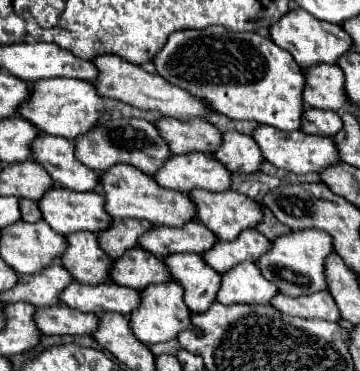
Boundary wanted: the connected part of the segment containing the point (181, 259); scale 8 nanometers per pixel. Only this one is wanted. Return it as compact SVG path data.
M179 253L165 257L163 263L167 269L171 269L173 281L185 289L183 301L193 313L203 313L211 303L215 303L221 275L213 271L203 257L195 253Z

